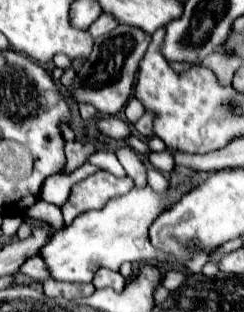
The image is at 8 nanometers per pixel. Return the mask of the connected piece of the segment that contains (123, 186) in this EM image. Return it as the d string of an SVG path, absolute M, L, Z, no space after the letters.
M98 170L96 174L88 176L82 182L72 186L68 200L62 206L64 222L70 224L80 212L102 208L110 198L116 198L116 196L122 196L124 192L130 192L132 186L134 186L134 182L128 176L116 178L110 172Z

